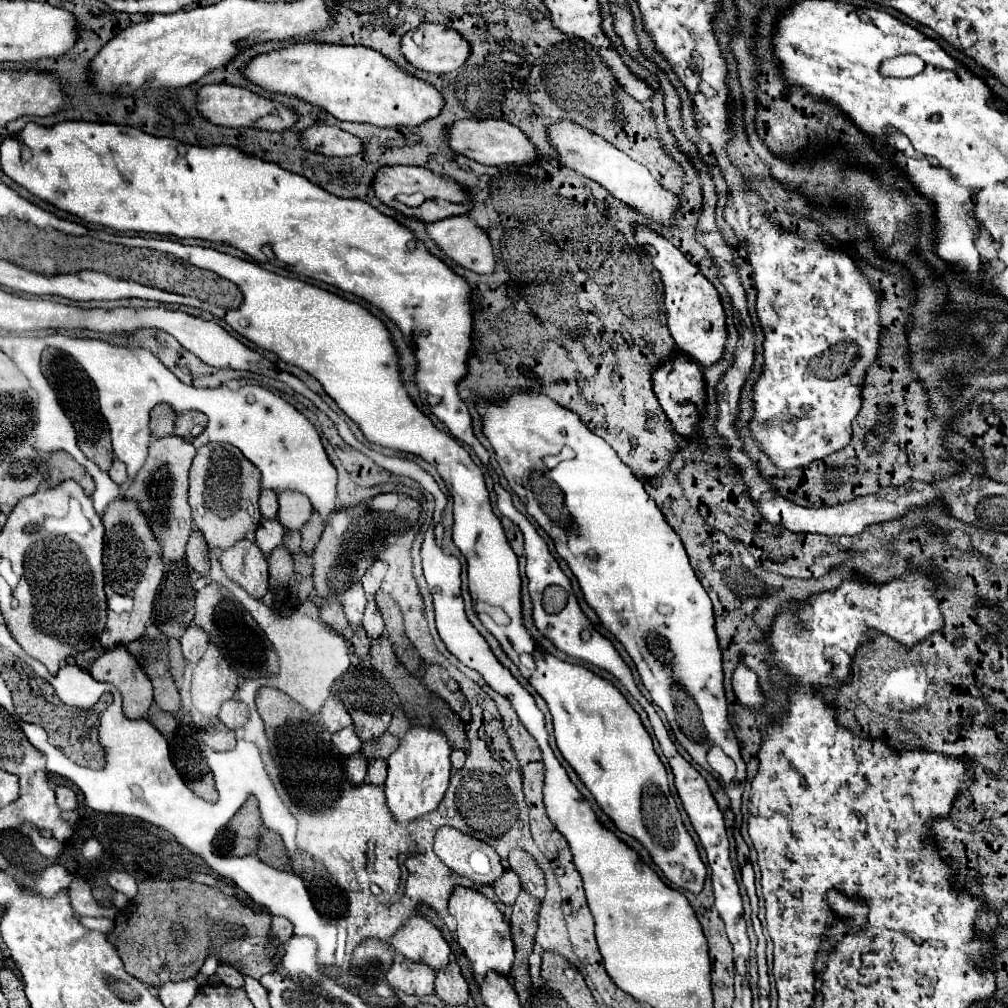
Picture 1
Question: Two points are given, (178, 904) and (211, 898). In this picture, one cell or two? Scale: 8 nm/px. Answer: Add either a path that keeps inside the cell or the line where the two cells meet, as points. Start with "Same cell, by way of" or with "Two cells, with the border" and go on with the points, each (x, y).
Same cell, by way of (194, 901)

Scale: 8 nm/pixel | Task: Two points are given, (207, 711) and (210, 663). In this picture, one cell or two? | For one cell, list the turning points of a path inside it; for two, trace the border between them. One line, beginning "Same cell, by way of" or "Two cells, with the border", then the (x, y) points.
Same cell, by way of (210, 687)

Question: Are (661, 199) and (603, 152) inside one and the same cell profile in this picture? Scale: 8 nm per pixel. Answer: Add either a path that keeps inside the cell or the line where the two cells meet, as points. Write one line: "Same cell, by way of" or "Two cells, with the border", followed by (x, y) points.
Same cell, by way of (628, 185)

